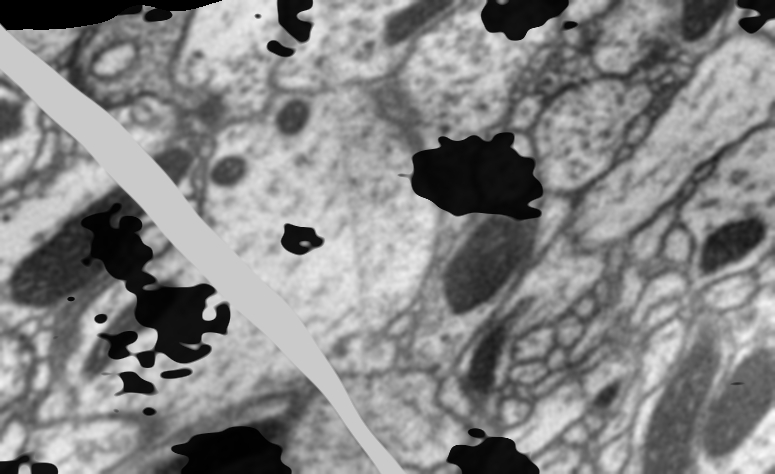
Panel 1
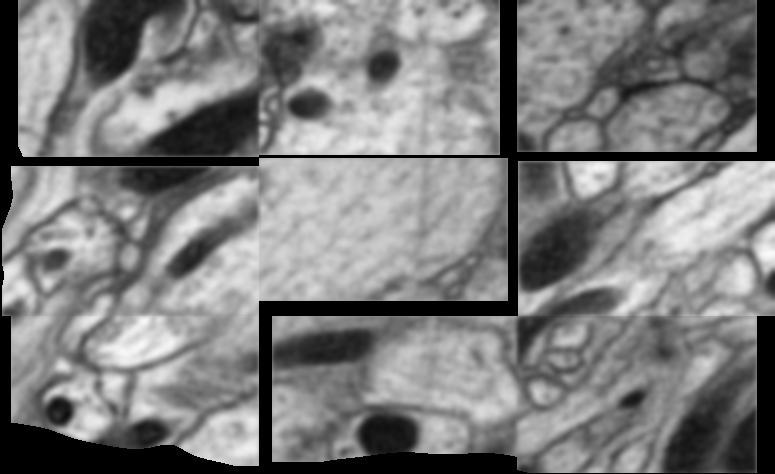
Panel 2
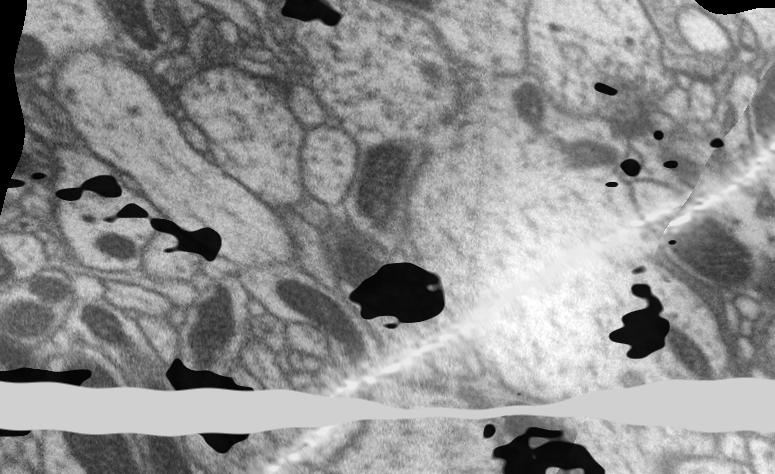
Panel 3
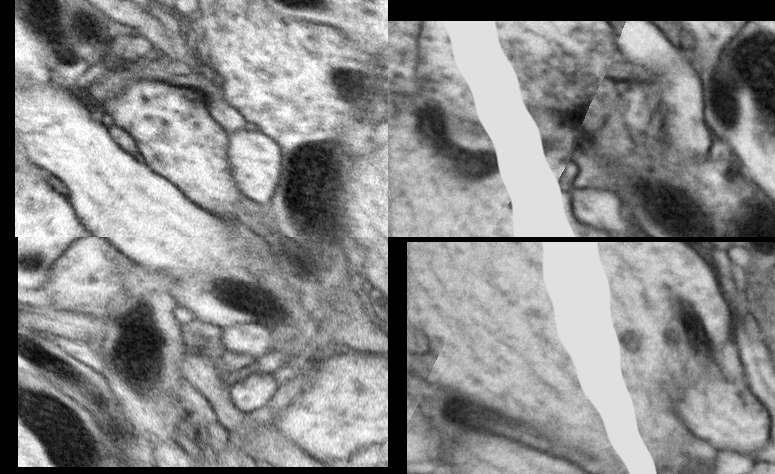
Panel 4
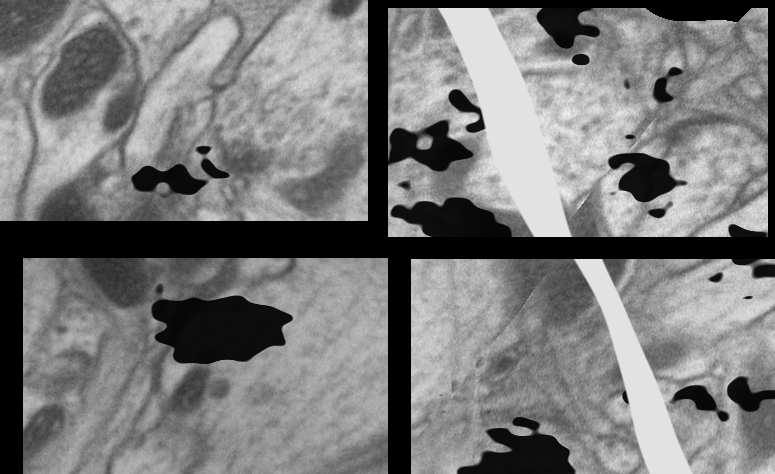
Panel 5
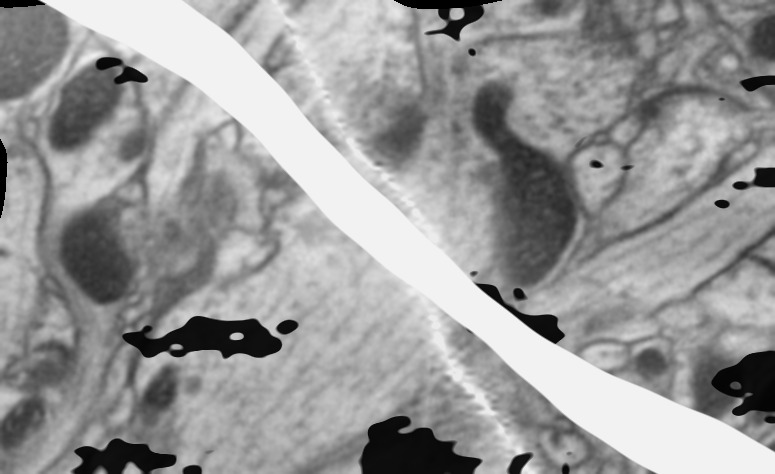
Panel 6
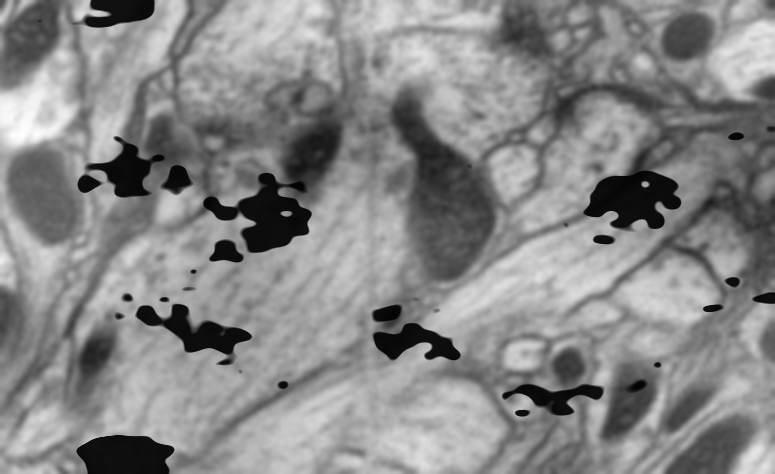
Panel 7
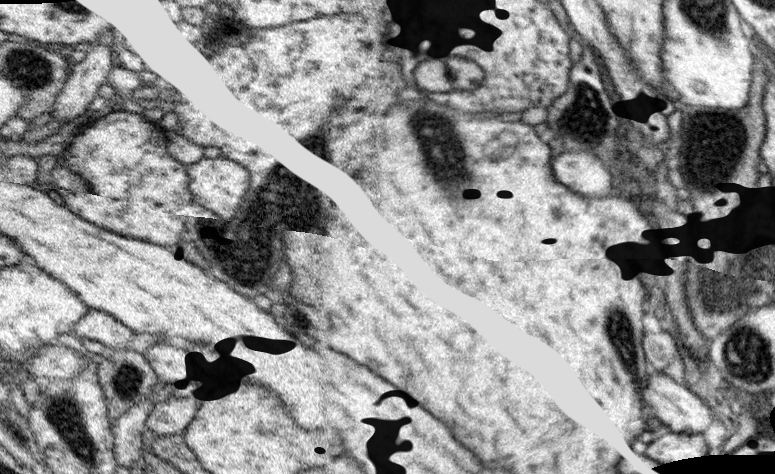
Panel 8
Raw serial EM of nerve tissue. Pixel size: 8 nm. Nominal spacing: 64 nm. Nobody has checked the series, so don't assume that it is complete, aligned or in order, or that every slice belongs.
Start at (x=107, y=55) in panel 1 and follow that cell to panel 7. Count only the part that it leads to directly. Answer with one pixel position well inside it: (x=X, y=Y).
(x=148, y=50)

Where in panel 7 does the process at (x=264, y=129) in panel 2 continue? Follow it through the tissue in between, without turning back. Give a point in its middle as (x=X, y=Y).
(x=176, y=201)

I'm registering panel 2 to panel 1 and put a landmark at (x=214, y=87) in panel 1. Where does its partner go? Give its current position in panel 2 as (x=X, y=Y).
(x=311, y=15)

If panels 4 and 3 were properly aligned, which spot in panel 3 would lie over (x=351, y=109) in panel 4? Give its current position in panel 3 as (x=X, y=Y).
(x=437, y=108)

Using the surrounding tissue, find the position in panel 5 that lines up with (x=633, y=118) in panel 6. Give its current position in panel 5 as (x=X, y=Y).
(x=656, y=144)

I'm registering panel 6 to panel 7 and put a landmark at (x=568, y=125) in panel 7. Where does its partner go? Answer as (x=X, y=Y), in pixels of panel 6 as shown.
(x=651, y=128)

